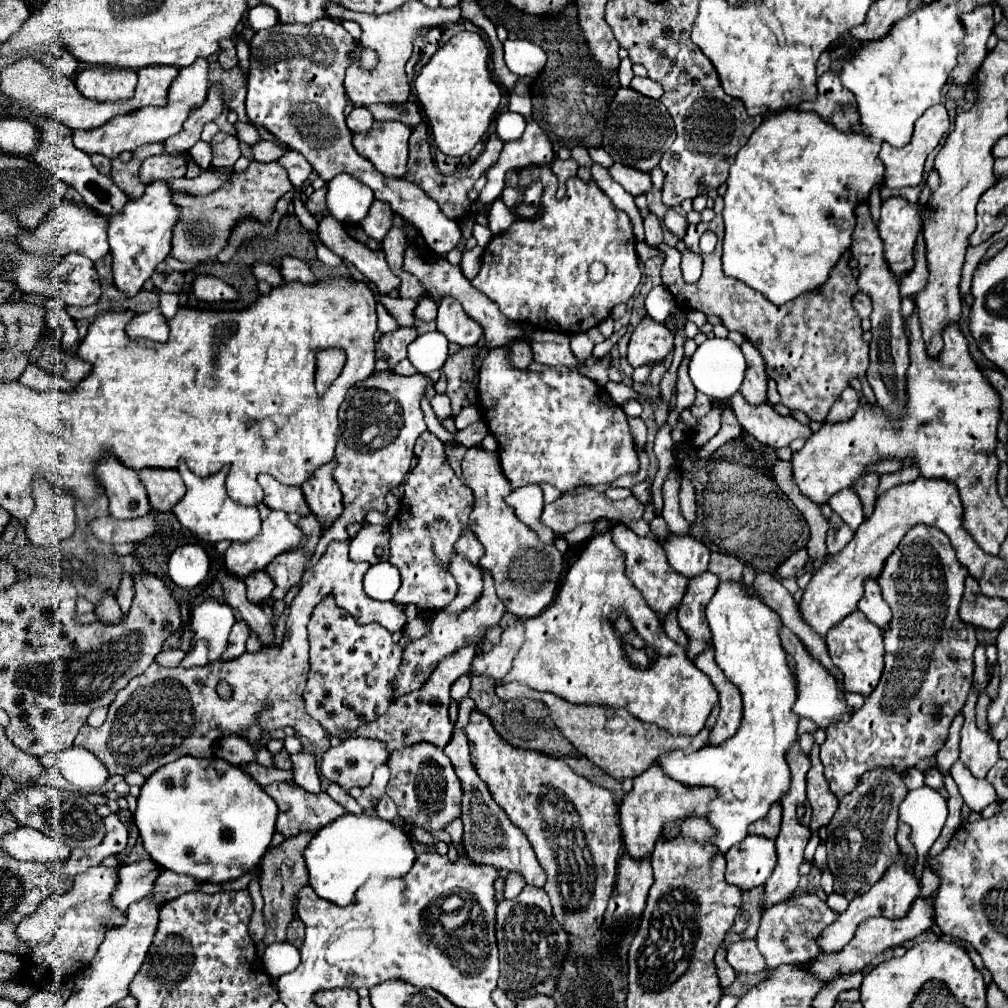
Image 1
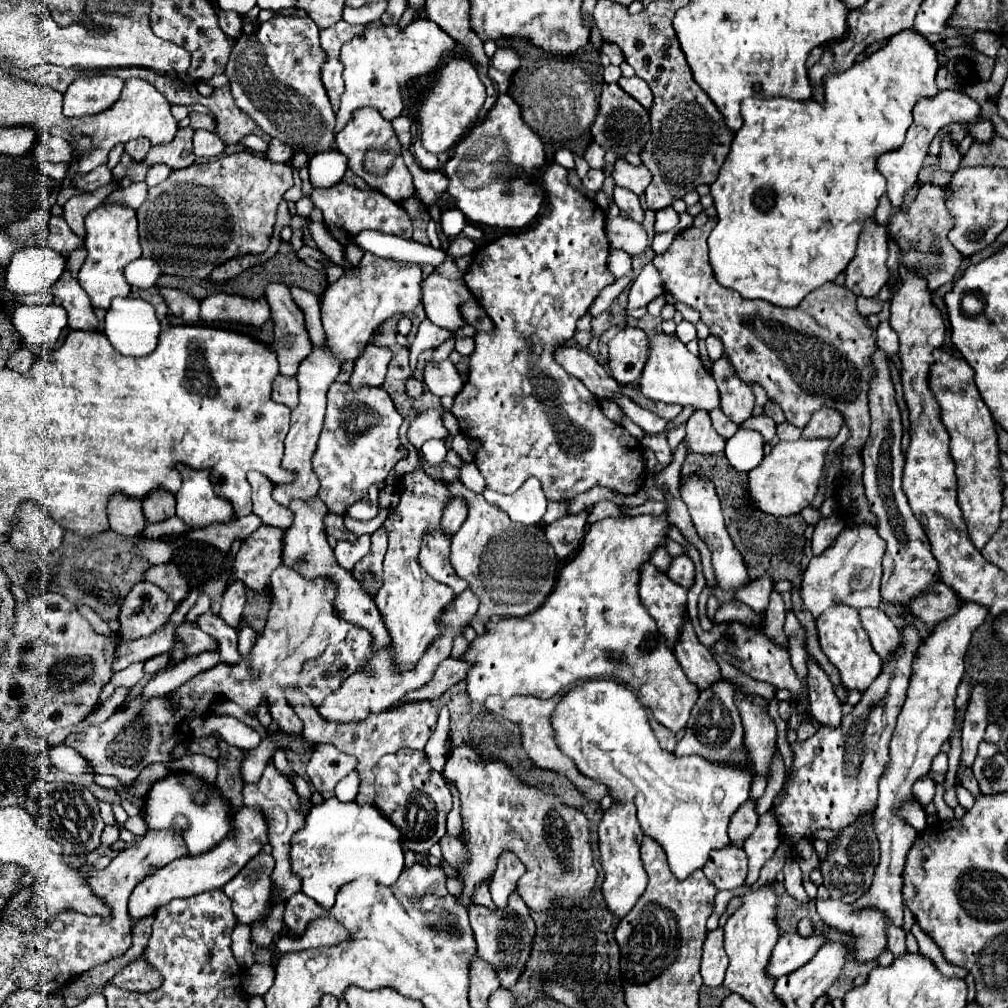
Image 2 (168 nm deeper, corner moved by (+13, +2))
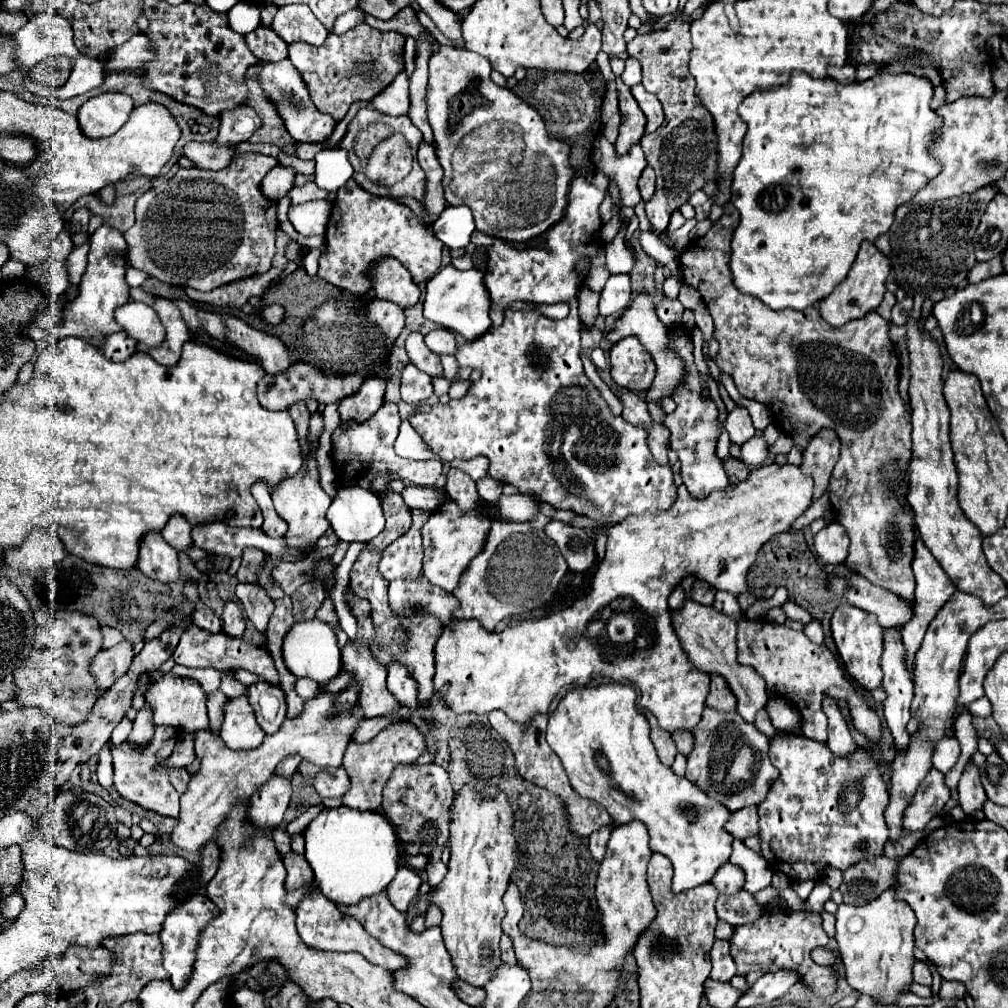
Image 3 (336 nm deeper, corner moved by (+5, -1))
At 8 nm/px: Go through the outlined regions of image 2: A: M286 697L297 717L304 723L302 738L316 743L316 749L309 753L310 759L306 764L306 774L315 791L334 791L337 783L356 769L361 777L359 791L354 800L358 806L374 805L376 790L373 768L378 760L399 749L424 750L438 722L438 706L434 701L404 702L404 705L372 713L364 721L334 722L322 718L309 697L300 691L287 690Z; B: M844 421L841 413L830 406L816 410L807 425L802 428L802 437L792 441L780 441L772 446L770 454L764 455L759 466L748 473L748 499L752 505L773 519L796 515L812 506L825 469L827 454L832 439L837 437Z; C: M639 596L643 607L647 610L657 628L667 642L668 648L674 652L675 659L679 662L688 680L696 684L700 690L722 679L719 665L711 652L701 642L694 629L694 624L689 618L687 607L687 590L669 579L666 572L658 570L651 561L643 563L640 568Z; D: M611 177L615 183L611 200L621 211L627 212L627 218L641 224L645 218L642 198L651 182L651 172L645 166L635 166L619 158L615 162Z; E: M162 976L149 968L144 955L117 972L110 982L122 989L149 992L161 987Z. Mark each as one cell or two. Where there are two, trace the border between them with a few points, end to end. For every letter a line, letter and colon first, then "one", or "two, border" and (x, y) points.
A: two, border (316, 744), (326, 742), (334, 745), (341, 752), (352, 755), (357, 761), (356, 769)
B: two, border (802, 437), (824, 437), (831, 439)
C: two, border (685, 608), (681, 612), (681, 627), (673, 649)
D: two, border (615, 187), (619, 185), (630, 189), (641, 198)
E: one

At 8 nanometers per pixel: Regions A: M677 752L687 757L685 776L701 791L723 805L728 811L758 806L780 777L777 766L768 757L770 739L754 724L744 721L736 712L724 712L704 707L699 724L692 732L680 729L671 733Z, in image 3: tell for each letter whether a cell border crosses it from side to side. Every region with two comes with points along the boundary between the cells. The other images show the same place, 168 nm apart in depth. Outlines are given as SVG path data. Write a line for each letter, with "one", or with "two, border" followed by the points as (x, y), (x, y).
A: two, border (692, 732), (693, 748), (687, 757)

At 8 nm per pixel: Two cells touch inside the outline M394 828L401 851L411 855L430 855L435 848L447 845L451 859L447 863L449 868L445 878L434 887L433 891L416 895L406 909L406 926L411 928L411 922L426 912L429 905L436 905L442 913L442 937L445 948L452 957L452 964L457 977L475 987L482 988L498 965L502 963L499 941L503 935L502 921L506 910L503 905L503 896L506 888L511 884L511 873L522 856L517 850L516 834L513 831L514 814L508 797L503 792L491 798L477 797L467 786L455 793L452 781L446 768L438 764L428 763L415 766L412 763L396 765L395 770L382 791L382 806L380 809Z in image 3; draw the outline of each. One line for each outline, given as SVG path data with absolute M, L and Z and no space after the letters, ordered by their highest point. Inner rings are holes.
M433 762L421 766L412 763L396 765L383 788L380 811L394 828L401 851L411 855L430 855L433 849L448 846L454 796L446 768Z
M464 786L455 793L450 818L448 847L451 859L447 863L447 874L433 891L416 895L411 900L405 912L405 923L411 928L411 922L417 915L425 913L429 905L441 909L442 937L457 977L482 988L502 963L499 941L506 914L503 896L522 853L517 850L513 831L513 808L503 792L497 793L493 799L481 799Z

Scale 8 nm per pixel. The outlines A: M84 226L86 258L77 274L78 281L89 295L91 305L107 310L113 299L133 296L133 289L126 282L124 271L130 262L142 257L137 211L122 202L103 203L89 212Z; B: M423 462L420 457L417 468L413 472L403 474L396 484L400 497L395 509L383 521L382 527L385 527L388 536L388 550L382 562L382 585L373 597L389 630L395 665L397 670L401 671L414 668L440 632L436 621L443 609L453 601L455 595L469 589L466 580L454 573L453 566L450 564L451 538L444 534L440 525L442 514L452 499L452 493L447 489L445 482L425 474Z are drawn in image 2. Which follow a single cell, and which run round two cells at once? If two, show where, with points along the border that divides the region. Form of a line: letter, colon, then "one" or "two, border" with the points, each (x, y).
A: one
B: two, border (439, 525), (432, 527), (424, 535), (417, 560), (430, 577), (445, 583), (456, 594)

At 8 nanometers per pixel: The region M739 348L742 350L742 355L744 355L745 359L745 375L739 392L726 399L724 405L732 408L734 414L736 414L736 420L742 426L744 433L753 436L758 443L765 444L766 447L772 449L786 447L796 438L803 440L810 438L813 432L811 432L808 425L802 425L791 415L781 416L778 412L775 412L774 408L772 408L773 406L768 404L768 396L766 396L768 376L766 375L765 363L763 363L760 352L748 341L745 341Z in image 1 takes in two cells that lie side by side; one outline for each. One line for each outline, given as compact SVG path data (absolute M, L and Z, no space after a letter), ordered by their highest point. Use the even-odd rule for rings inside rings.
M745 341L739 348L742 350L746 364L745 375L739 391L751 407L761 407L768 403L768 396L766 396L768 376L765 363L763 363L760 352L750 342Z
M740 391L726 399L724 405L732 408L744 433L766 447L779 449L788 446L796 438L807 440L812 436L808 425L802 425L791 415L781 416L768 403L751 407Z

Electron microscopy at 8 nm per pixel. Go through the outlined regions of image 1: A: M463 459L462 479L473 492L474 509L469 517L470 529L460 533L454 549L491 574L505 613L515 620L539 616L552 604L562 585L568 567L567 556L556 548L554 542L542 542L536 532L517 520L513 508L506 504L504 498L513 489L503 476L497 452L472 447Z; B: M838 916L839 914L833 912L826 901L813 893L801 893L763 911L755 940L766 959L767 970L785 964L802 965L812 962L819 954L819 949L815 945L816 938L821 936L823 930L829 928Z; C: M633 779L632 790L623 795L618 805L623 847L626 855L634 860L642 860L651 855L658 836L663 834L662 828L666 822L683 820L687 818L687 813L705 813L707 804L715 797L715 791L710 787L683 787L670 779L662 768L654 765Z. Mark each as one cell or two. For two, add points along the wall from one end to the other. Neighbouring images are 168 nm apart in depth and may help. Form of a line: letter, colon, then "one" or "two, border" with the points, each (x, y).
A: two, border (470, 528), (484, 550), (477, 564)
B: one
C: one

